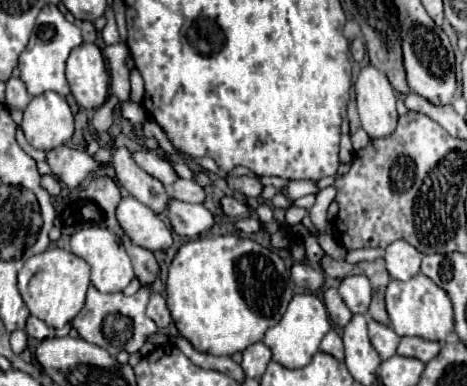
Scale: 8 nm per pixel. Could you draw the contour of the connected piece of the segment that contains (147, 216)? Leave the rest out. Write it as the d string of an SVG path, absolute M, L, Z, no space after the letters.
M125 196L117 204L117 222L133 244L151 252L165 250L173 242L169 226L151 208L133 196Z

